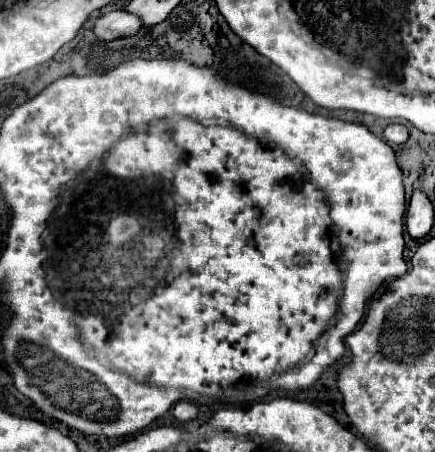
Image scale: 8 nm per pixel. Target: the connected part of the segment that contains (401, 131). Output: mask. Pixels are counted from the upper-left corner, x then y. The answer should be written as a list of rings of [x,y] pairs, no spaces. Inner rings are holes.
[[[389,124],[383,134],[385,134],[385,140],[391,142],[391,144],[403,144],[409,138],[407,128],[403,124]]]

